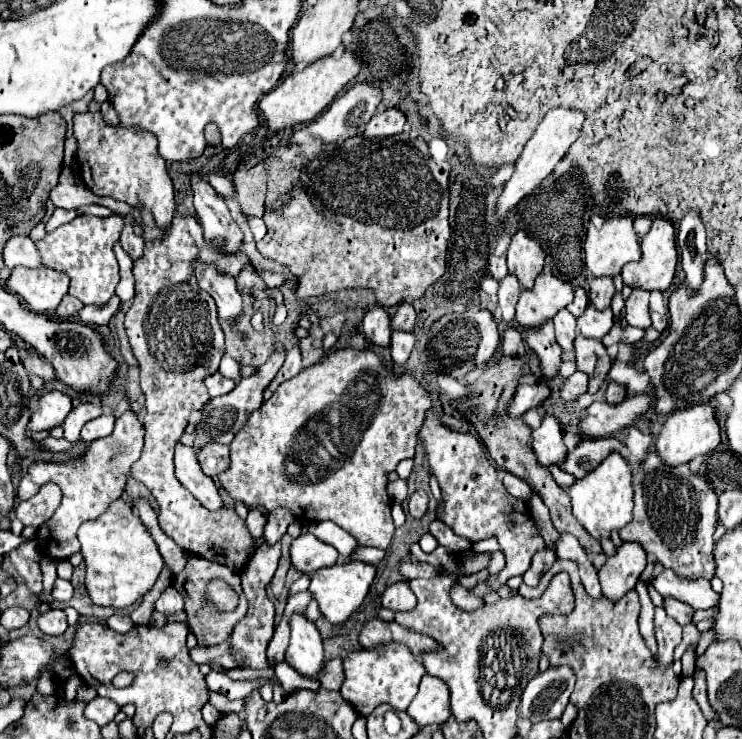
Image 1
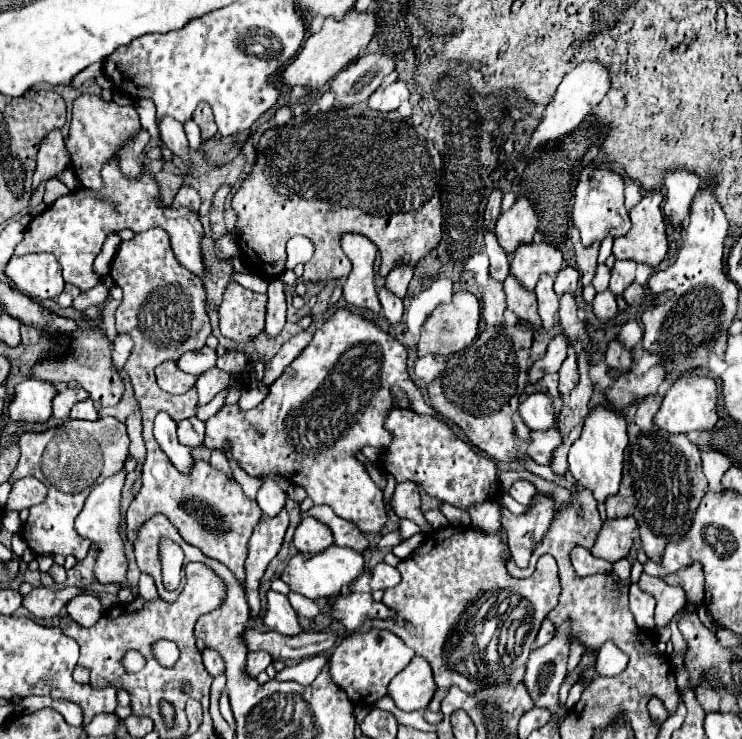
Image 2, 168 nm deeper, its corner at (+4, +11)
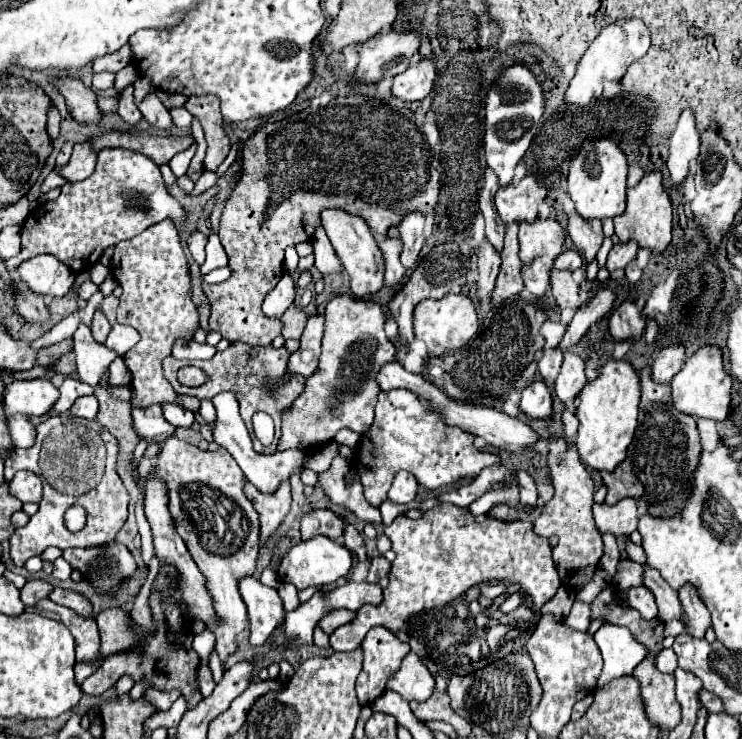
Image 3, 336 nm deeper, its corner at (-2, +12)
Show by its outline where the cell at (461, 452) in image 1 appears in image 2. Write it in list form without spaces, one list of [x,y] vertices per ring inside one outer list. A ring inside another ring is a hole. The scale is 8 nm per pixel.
[[[392,409],[386,419],[386,429],[392,431],[392,445],[380,453],[384,469],[396,477],[398,483],[414,481],[442,503],[450,503],[468,511],[476,503],[494,501],[500,495],[496,461],[480,455],[468,441],[460,439],[448,423],[430,415],[418,415],[408,409]]]

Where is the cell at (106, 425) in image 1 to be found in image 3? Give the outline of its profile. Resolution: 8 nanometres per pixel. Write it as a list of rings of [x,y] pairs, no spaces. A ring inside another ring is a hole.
[[[82,396],[82,398],[78,398],[78,400],[72,404],[70,414],[78,416],[78,418],[94,420],[96,414],[98,414],[98,400],[96,400],[94,396]]]

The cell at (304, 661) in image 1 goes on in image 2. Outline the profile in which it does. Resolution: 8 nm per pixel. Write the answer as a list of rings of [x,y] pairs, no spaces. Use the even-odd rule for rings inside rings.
[[[268,591],[266,597],[268,597],[268,611],[262,619],[268,625],[268,629],[284,633],[284,635],[304,633],[304,629],[298,621],[298,613],[294,611],[294,607],[290,605],[286,595],[276,593],[276,591]]]

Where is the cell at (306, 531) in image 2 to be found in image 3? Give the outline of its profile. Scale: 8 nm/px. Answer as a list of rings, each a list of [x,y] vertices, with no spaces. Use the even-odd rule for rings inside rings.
[[[312,510],[302,516],[300,522],[300,532],[302,540],[310,540],[318,534],[328,536],[328,538],[338,538],[344,534],[346,528],[346,518],[334,514],[332,510]]]

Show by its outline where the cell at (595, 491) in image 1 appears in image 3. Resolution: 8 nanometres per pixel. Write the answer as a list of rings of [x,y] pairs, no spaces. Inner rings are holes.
[[[608,358],[600,368],[596,380],[588,382],[578,396],[578,440],[576,448],[580,458],[596,468],[612,472],[628,452],[638,426],[638,402],[640,402],[640,376],[628,360]]]

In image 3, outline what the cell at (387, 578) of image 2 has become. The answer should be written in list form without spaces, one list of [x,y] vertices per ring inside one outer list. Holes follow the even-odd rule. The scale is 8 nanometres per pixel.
[[[376,556],[370,558],[370,572],[368,572],[368,582],[378,582],[380,578],[388,576],[390,570],[390,562],[384,556]]]

